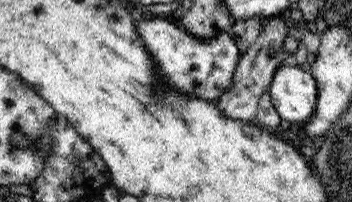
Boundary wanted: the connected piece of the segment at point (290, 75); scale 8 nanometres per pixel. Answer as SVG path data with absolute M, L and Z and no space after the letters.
M280 67L274 74L268 93L282 119L304 124L314 116L317 84L312 74L302 67Z

